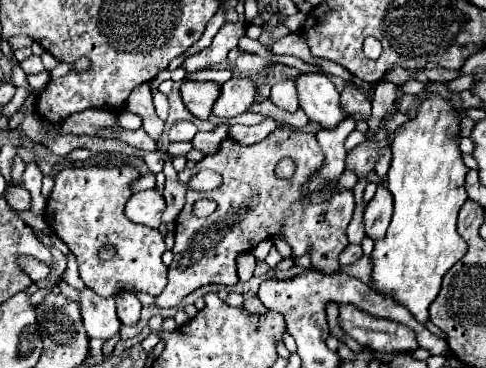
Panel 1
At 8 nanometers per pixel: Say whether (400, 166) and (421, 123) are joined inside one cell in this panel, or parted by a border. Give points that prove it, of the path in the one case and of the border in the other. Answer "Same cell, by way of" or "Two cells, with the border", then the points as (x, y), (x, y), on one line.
Same cell, by way of (418, 145)

